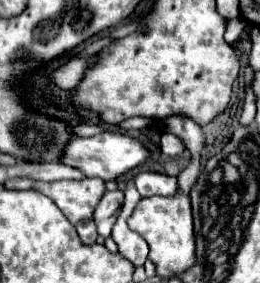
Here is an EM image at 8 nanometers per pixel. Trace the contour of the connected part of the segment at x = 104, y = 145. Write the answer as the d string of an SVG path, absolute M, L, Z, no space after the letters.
M104 132L90 138L74 138L68 144L68 150L64 152L62 162L78 168L86 176L98 176L104 182L108 182L108 180L122 178L124 174L134 170L138 164L144 164L148 158L150 158L150 150L136 138L120 134L120 132Z

